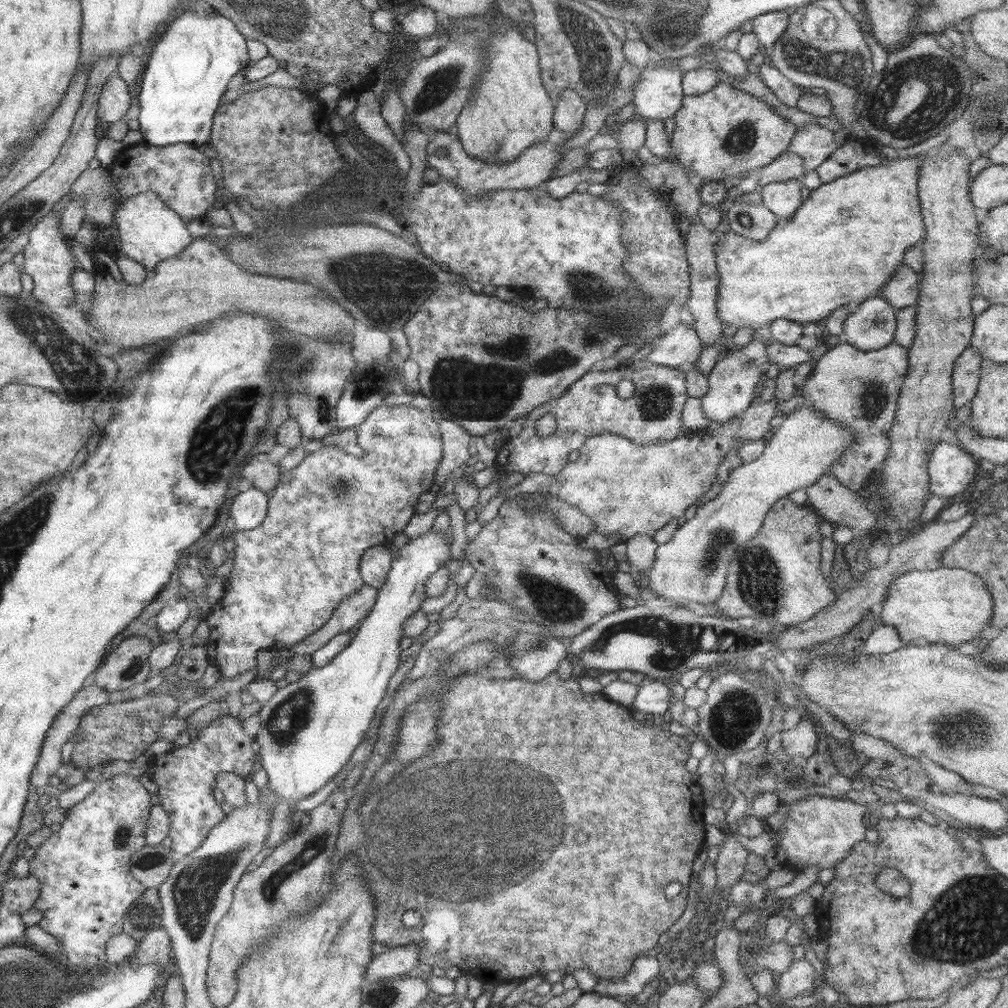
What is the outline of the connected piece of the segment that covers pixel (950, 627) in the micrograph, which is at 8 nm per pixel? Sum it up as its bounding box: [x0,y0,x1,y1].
[877,568,994,645]

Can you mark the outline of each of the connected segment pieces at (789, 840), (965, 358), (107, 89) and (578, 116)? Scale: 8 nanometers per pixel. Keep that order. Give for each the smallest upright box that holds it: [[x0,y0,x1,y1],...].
[[778,794,870,871],[952,347,981,410],[97,76,129,124],[553,87,587,136]]

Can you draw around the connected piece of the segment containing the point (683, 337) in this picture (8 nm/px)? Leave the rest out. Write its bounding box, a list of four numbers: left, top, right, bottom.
[643,323,702,369]

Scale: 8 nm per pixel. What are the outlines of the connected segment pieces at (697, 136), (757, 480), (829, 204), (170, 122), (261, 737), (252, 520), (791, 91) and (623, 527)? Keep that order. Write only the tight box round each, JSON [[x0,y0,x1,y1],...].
[[670,82,798,187],[647,403,852,608],[713,156,926,330],[139,10,250,146],[254,532,450,806],[230,488,269,530],[759,61,808,107],[555,399,777,544]]

